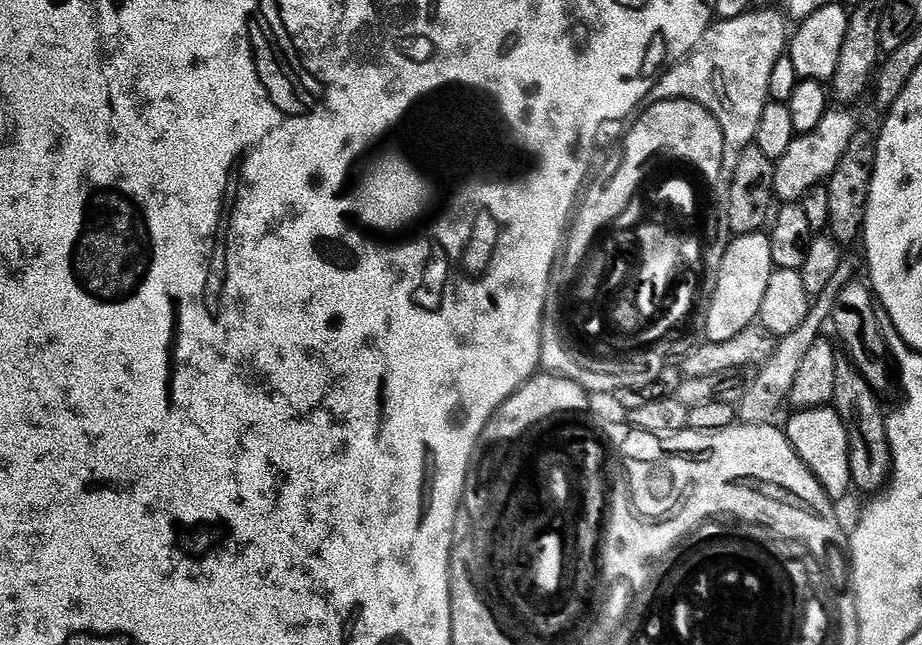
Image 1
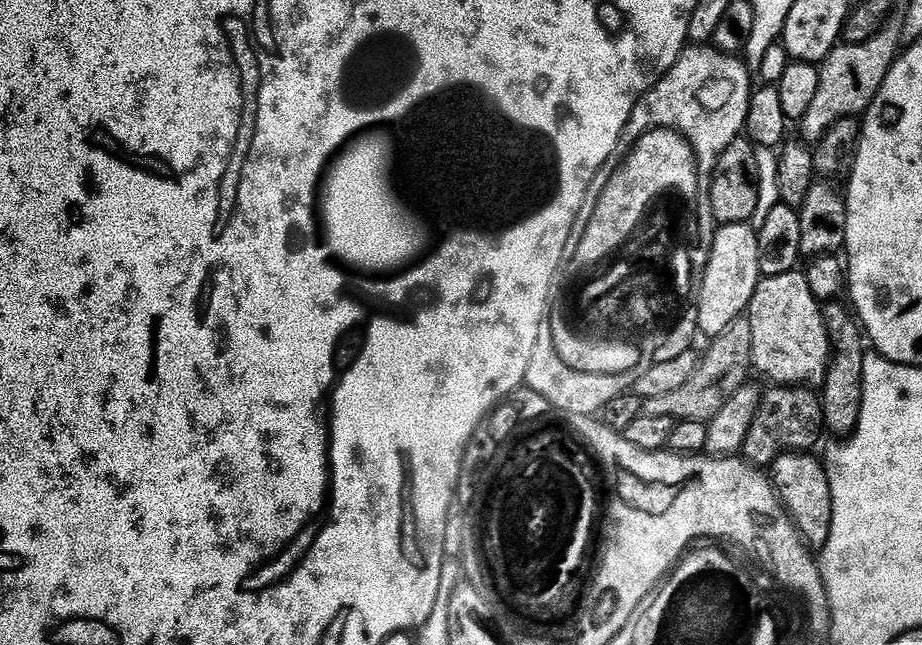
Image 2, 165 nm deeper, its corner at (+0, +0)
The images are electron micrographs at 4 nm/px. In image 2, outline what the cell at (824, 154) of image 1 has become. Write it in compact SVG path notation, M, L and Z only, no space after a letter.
M889 22L866 42L861 44L841 43L819 65L820 81L818 92L809 110L798 121L799 135L805 141L821 140L824 132L834 122L859 117L868 111L874 102L882 82L886 82L886 74L892 68L902 48L902 28L899 23Z

